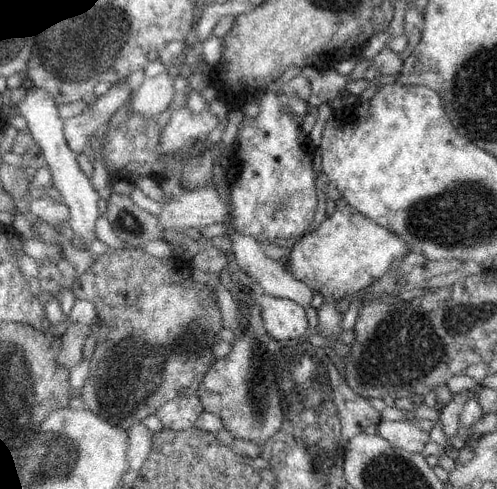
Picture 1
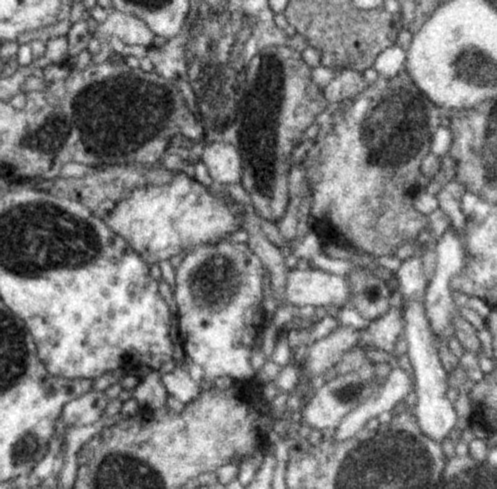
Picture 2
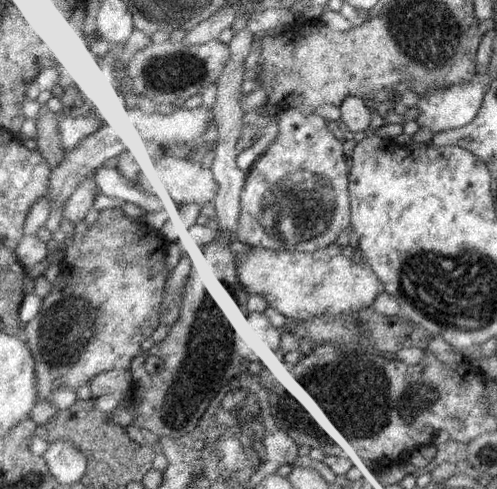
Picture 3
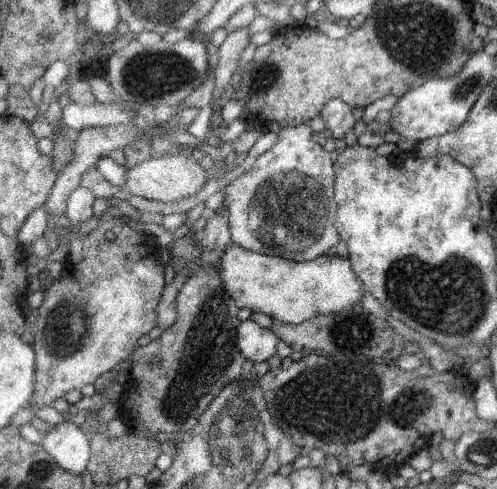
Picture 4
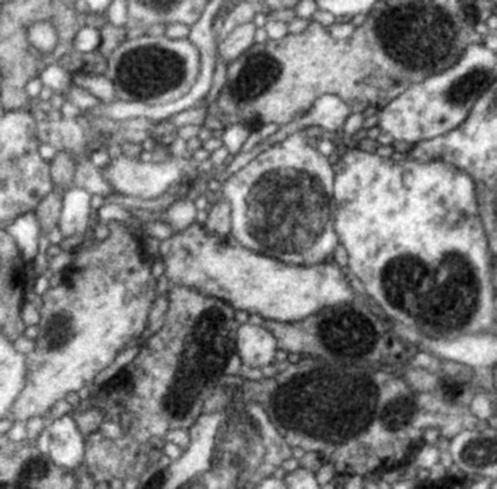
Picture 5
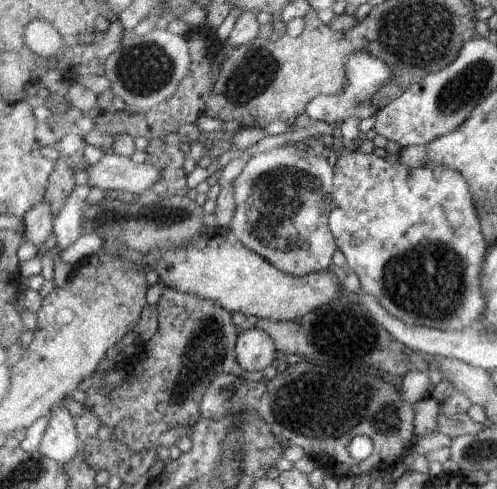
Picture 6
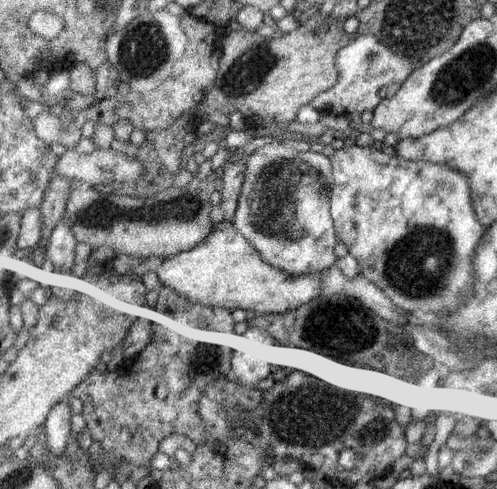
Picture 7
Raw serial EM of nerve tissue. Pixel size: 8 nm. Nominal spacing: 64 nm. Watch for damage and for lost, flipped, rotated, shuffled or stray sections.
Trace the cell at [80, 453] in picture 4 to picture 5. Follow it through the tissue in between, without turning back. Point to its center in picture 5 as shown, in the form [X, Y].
[61, 440]

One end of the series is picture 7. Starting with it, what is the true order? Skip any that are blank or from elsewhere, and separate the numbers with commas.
7, 6, 5, 4, 3, 2, 1

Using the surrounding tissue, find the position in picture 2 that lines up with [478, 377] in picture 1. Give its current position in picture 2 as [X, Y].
[42, 79]

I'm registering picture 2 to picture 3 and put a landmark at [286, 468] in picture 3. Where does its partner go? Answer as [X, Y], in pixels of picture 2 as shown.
[159, 38]

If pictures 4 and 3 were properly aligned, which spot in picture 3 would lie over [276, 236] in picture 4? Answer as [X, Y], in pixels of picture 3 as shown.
[283, 231]

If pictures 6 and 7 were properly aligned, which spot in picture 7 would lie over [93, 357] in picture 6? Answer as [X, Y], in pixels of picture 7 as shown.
[92, 363]

